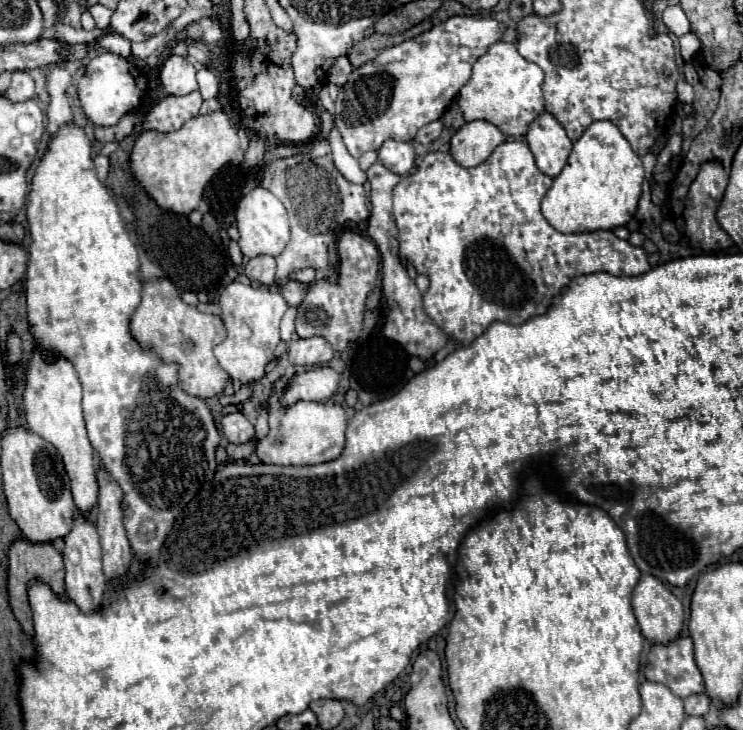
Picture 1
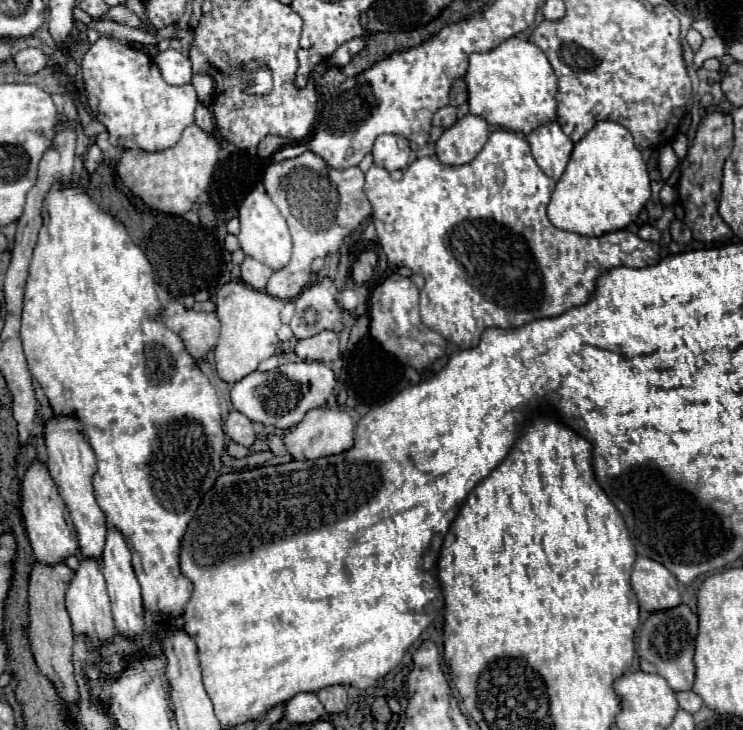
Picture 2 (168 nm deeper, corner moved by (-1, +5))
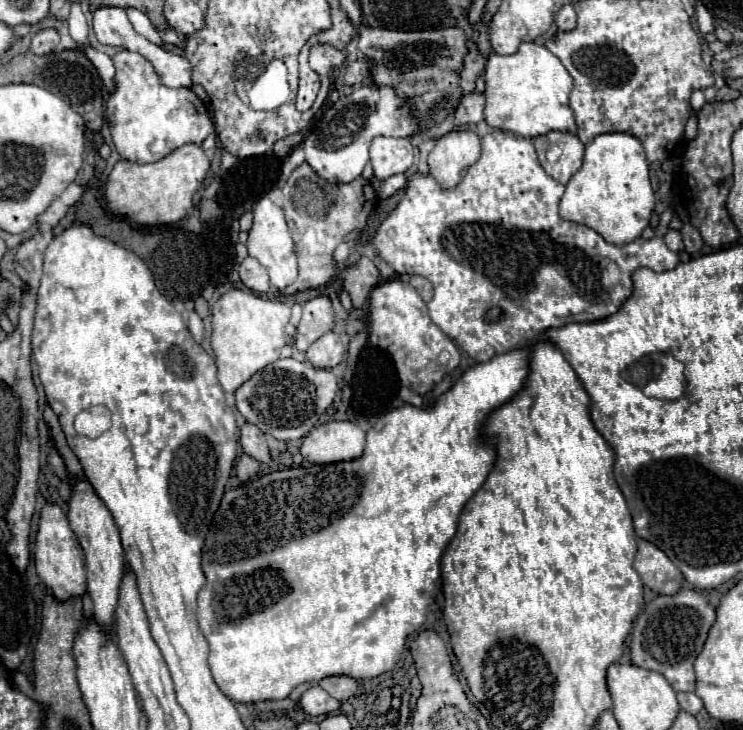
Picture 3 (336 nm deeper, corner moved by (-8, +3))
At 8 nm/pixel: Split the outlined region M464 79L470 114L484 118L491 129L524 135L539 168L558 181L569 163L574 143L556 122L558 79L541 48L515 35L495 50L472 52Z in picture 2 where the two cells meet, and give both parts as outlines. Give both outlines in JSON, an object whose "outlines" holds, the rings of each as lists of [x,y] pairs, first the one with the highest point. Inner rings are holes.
{"outlines":[[[[515,35],[501,43],[495,50],[483,53],[472,52],[468,58],[464,79],[468,90],[470,114],[484,118],[491,129],[510,130],[527,137],[541,124],[556,121],[558,79],[545,53],[529,40],[521,40]]],[[[556,121],[541,124],[526,137],[533,159],[542,172],[558,181],[571,157],[574,143]]]]}

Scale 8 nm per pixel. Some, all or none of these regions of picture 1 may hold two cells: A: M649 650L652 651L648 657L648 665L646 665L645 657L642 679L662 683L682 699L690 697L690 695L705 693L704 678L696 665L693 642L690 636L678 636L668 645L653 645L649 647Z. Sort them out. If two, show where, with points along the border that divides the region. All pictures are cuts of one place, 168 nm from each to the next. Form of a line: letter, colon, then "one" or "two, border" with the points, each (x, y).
A: one

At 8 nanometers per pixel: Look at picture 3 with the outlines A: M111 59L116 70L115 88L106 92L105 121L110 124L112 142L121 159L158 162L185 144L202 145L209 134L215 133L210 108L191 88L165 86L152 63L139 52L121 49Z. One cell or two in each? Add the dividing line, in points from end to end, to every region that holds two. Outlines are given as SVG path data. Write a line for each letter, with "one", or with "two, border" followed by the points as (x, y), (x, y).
A: one

